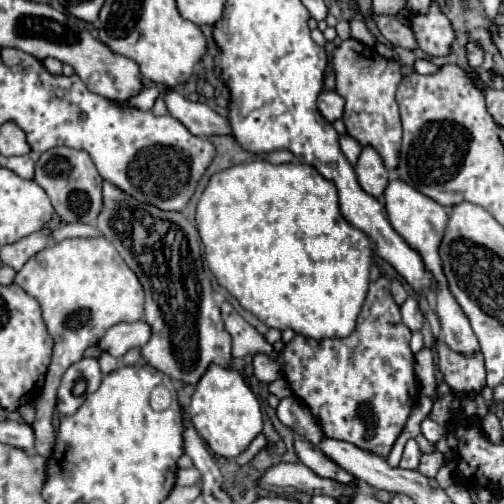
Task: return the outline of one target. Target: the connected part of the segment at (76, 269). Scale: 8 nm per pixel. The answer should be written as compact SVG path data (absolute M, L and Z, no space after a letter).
M67 238L45 250L37 252L17 272L15 284L19 284L41 306L43 322L53 338L53 354L47 370L47 380L37 402L35 452L49 456L55 446L53 410L57 404L57 388L63 372L83 358L83 352L97 344L103 334L119 322L143 320L143 286L135 272L127 268L115 246L103 238Z

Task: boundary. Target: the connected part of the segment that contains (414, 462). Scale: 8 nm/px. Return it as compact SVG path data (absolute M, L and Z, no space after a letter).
M411 438L407 440L405 444L405 450L403 450L403 458L401 458L401 468L417 468L419 466L419 458L421 458L421 450L417 446L417 442Z

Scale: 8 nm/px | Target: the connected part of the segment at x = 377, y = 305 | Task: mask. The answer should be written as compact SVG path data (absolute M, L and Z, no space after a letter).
M381 276L379 280L369 284L369 292L363 310L357 318L357 326L347 338L313 340L297 334L289 344L285 344L277 360L283 366L285 380L293 388L293 394L309 406L311 414L321 422L325 436L351 442L359 448L367 448L369 452L387 458L391 446L395 444L397 436L401 434L407 422L411 404L415 404L419 396L409 340L411 340L411 330L403 324L399 306L391 298L389 280Z

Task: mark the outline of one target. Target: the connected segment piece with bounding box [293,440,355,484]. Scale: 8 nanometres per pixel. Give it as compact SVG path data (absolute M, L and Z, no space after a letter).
M295 440L293 446L295 446L297 458L299 458L305 466L309 466L315 474L319 474L319 476L323 476L323 478L339 480L339 482L343 482L343 484L355 480L349 472L345 472L343 468L339 468L331 458L327 458L327 456L325 456L319 448L315 448L313 444L309 444L309 442L305 442L305 440Z

